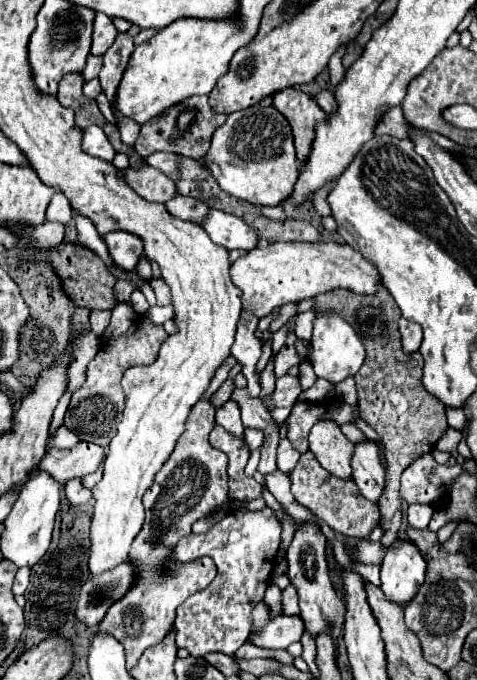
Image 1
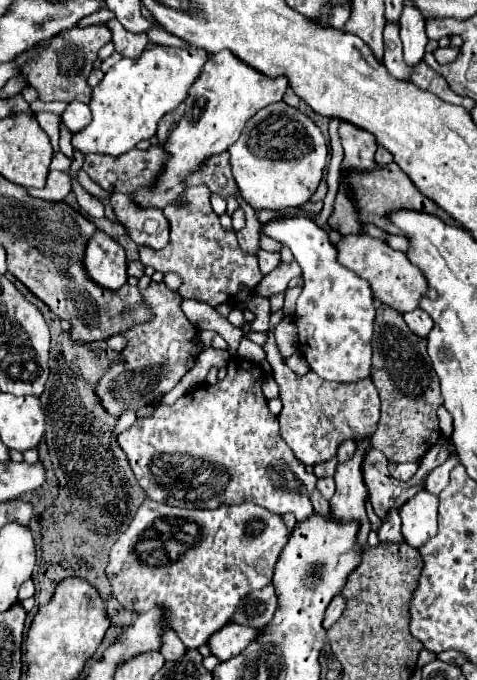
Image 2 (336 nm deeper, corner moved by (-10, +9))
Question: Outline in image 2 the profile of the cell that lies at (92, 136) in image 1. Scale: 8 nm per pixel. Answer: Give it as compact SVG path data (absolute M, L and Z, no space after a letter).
M77 101L69 103L67 109L61 115L61 121L65 123L65 127L71 133L79 133L91 123L91 109L87 105L83 105L83 103L77 103Z

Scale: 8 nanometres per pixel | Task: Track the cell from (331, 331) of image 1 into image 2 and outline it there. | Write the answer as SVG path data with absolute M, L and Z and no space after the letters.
M275 219L263 223L263 233L291 249L303 269L303 293L297 299L295 325L299 329L299 351L311 369L327 381L351 383L371 375L371 337L373 337L373 291L365 279L337 263L335 245L327 233L311 219Z

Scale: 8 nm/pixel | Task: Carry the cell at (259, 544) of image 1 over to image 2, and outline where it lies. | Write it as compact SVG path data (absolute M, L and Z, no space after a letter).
M143 501L143 505L139 507L135 519L131 521L129 529L125 533L119 535L119 539L115 541L115 545L111 547L111 553L109 553L109 565L105 569L107 577L109 577L109 583L113 587L113 597L129 611L133 613L145 613L149 609L161 609L163 611L163 617L161 617L161 627L163 629L171 629L177 633L177 637L183 641L185 647L201 647L201 645L207 645L211 635L217 633L221 627L233 623L233 617L237 613L237 607L239 603L243 601L243 597L247 597L251 591L257 591L257 589L263 589L271 583L273 579L273 569L279 561L279 553L283 551L283 547L287 545L287 527L283 525L281 517L263 509L261 505L255 505L255 503L241 503L241 505L223 505L219 509L177 509L177 507L171 507L171 505L161 505L157 501Z

